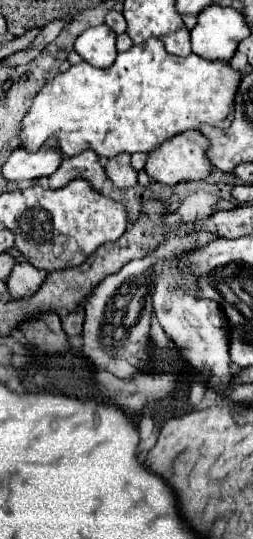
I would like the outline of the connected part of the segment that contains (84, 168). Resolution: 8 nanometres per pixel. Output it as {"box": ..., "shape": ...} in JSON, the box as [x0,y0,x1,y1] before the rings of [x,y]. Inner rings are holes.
{"box":[49,150,109,192],"shape":[[[85,150],[73,158],[63,158],[61,166],[49,176],[49,186],[61,188],[75,178],[85,178],[97,192],[107,192],[105,188],[109,188],[103,186],[107,176],[103,166],[99,164],[99,156],[95,156],[95,152],[91,150]]]}

